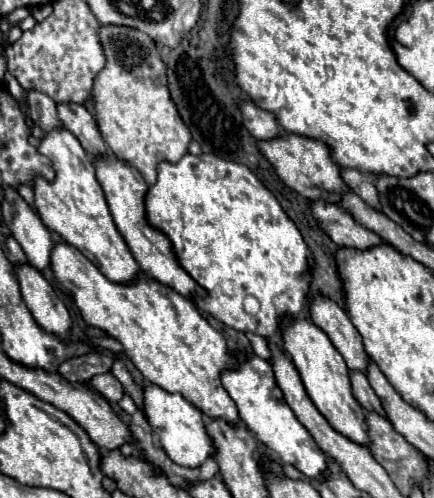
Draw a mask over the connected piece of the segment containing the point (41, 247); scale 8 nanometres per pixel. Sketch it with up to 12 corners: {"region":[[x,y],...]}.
{"region":[[12,188],[2,216],[36,270],[50,264],[50,230]]}

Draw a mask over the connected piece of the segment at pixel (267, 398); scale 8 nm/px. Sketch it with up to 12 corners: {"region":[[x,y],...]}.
{"region":[[252,354],[222,384],[280,462],[326,480],[328,456]]}

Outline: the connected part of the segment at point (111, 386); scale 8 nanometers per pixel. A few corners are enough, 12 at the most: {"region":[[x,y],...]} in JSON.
{"region":[[112,374],[94,376],[92,386],[110,402],[124,396]]}

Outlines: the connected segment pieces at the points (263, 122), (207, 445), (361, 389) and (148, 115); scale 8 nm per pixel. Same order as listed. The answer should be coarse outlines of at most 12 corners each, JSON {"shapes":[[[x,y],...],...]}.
{"shapes":[[[252,102],[242,104],[248,132],[258,140],[274,140],[282,128],[272,112]],[[144,388],[144,416],[176,464],[198,468],[216,448],[184,396]],[[350,372],[362,408],[386,418],[382,402],[362,372]],[[102,26],[92,90],[118,160],[152,186],[192,140],[144,32]]]}

